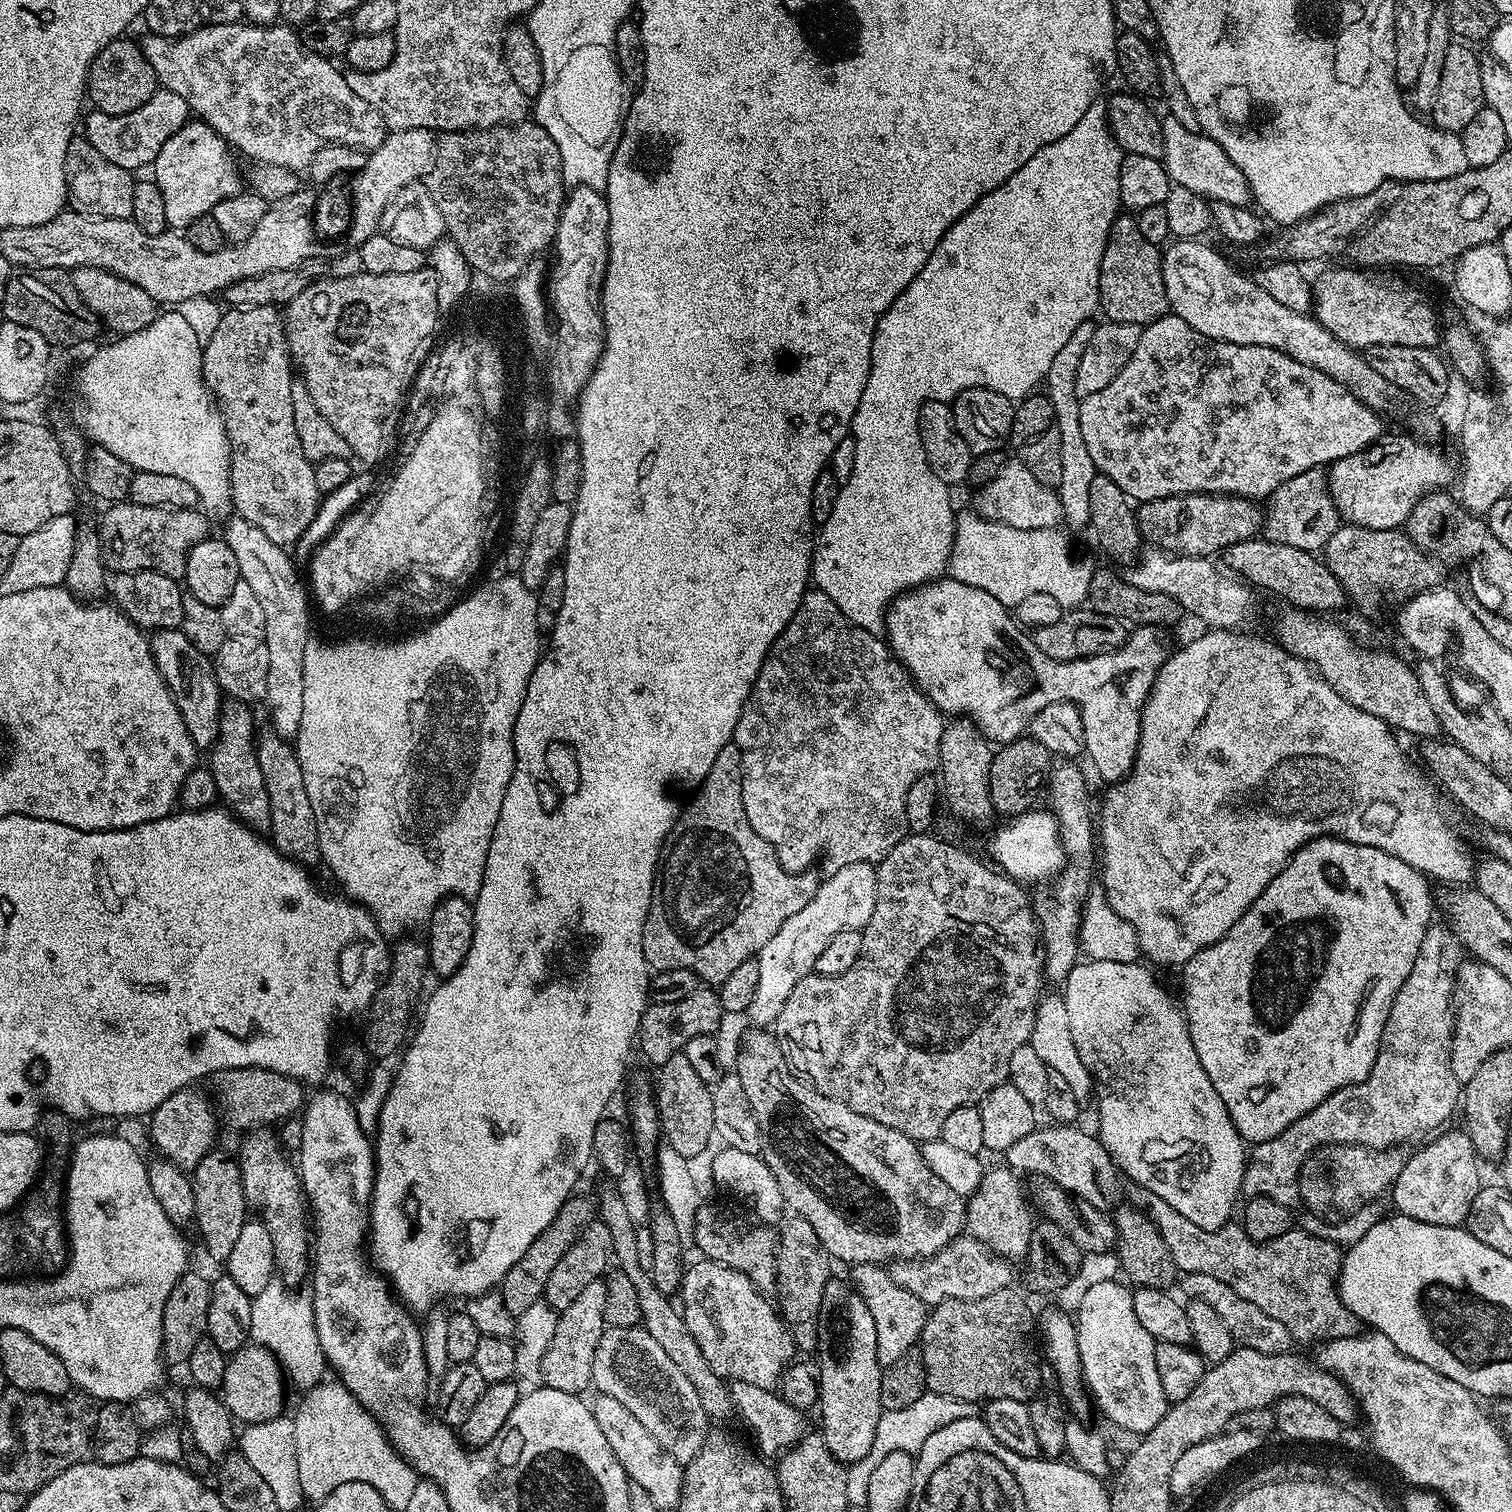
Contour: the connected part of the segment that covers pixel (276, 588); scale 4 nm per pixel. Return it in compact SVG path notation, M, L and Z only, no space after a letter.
M239 514L233 515L233 520L222 532L222 539L226 542L226 546L230 546L230 550L234 550L234 558L238 558L240 578L250 585L250 590L254 590L254 595L258 597L262 611L266 614L263 640L266 642L266 650L270 650L270 675L266 677L266 707L272 715L271 731L288 742L296 737L302 722L302 658L306 654L306 646L310 639L308 633L310 596L306 591L305 581L303 579L300 581L291 558L284 553L287 551L281 545L270 542L270 538L266 538L266 534L262 534L262 530L258 530L258 526L254 526L246 518L242 518Z

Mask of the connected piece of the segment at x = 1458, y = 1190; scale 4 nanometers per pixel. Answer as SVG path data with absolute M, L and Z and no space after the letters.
M1446 1131L1432 1138L1437 1140L1429 1139L1425 1148L1418 1149L1413 1156L1405 1159L1402 1174L1398 1174L1390 1189L1390 1197L1396 1203L1395 1211L1401 1216L1434 1226L1455 1228L1467 1221L1470 1202L1474 1202L1481 1190L1481 1165L1467 1131Z

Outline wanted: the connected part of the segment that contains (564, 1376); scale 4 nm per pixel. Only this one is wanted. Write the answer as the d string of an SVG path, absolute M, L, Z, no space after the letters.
M598 1279L585 1286L582 1294L578 1294L578 1298L557 1315L554 1338L550 1338L550 1346L542 1358L543 1387L580 1394L584 1387L592 1384L594 1350L598 1350L598 1342L606 1327L605 1306L606 1286L603 1279Z

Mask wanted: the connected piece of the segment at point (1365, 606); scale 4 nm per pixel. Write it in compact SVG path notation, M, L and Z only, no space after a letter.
M1341 523L1330 542L1322 550L1322 559L1328 569L1342 582L1351 603L1357 604L1364 614L1376 612L1380 608L1379 592L1393 592L1399 598L1416 595L1431 588L1441 587L1441 565L1427 552L1423 552L1410 537L1407 531L1391 528L1390 530L1366 530L1366 526Z

